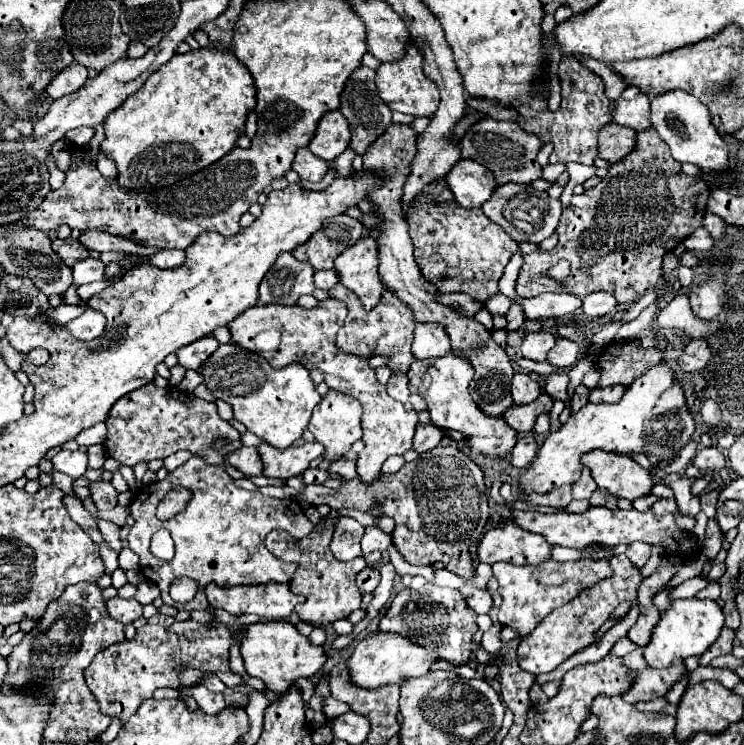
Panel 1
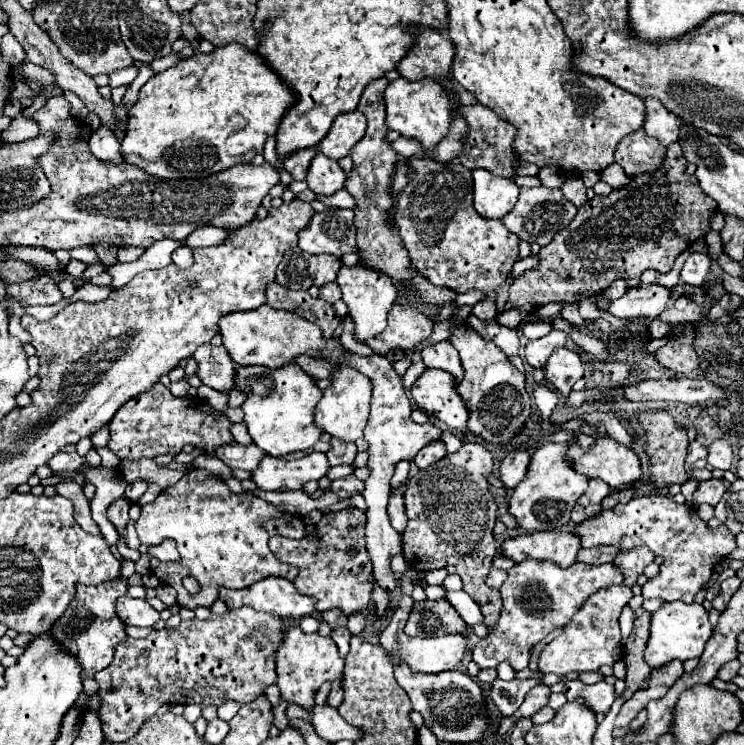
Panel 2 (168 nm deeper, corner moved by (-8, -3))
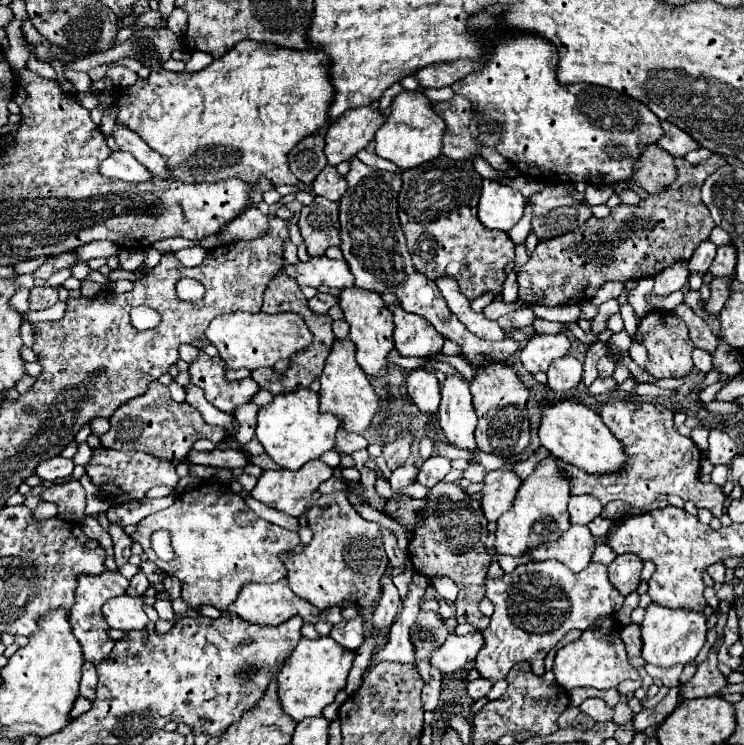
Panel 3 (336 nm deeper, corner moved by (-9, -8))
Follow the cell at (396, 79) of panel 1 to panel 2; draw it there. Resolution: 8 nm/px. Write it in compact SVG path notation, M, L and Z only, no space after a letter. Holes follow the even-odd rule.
M395 79L389 83L385 91L385 103L387 103L387 119L385 119L387 129L399 131L407 139L419 141L425 153L433 151L437 143L443 139L443 135L447 135L449 131L451 101L435 79L423 79L415 83L407 79Z

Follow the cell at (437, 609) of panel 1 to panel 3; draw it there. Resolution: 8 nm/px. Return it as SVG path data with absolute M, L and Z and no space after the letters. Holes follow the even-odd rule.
M420 612L414 624L412 642L416 648L416 666L424 678L424 682L430 682L430 650L438 648L446 636L450 634L450 628L444 624L444 620L436 612Z

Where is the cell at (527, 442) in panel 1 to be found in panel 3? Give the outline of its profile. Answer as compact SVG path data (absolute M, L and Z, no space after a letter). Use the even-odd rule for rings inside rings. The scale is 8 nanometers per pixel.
M514 470L488 472L482 488L482 510L484 516L494 522L512 508L512 500L520 488L520 478Z

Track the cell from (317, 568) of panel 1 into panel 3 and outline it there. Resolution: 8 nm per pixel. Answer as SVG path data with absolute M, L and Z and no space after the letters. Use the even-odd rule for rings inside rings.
M342 492L324 494L314 508L310 508L308 520L314 532L312 542L300 554L288 554L284 560L292 592L318 610L332 606L374 606L380 594L380 576L388 564L378 524L364 520Z

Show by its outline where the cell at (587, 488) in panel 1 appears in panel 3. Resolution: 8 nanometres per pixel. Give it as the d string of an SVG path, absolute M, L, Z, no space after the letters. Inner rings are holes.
M572 496L568 504L568 512L572 524L588 524L596 516L600 516L602 504L594 496Z

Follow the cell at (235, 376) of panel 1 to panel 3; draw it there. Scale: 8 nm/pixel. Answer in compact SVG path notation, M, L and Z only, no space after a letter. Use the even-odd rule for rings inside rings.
M300 388L296 392L284 392L284 396L274 396L274 402L258 410L256 438L264 446L266 454L280 466L288 470L298 470L306 462L318 458L322 452L334 448L334 436L340 422L332 414L320 414L318 394L310 388Z

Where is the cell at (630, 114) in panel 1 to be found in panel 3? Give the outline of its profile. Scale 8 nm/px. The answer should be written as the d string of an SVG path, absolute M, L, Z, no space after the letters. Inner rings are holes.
M662 122L662 130L664 130L664 136L656 144L660 148L664 148L666 152L670 152L672 156L686 156L688 152L698 148L698 144L692 140L692 136L686 134L684 130L680 130L678 126L674 126L670 122Z

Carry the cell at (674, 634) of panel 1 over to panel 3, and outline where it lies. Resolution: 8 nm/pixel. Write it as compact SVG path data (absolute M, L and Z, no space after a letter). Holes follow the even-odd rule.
M650 604L642 622L642 658L648 664L660 668L672 668L676 664L692 664L706 644L706 616L702 612L690 612L682 608L666 608Z

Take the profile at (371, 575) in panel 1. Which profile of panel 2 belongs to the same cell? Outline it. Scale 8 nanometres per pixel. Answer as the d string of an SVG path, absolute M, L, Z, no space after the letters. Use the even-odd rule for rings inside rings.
M375 583L375 591L373 591L371 599L373 599L373 603L375 603L375 621L377 621L377 619L381 619L381 617L385 615L387 607L389 607L389 595L387 595L387 591L383 591L383 589Z

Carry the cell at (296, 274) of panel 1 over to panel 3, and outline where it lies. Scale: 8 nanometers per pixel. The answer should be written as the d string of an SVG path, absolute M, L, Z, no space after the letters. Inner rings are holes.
M316 256L308 262L290 264L284 268L286 276L292 276L300 286L330 286L330 288L344 288L352 286L354 276L346 264L346 260L332 260L328 256Z

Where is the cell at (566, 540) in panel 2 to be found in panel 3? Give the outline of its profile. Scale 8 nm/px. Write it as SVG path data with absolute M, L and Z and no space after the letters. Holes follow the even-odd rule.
M570 526L570 530L562 534L562 538L558 538L556 542L548 542L542 544L540 548L532 548L532 552L526 554L532 558L532 562L554 558L566 564L572 572L582 572L590 564L594 546L596 546L594 536L586 526Z

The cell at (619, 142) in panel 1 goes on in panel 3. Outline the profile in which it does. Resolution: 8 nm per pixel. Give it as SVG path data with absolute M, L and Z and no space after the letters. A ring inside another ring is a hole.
M658 144L644 148L640 160L636 160L636 168L632 170L632 182L650 194L658 194L668 188L674 178L674 158L668 156L668 152L660 150Z

